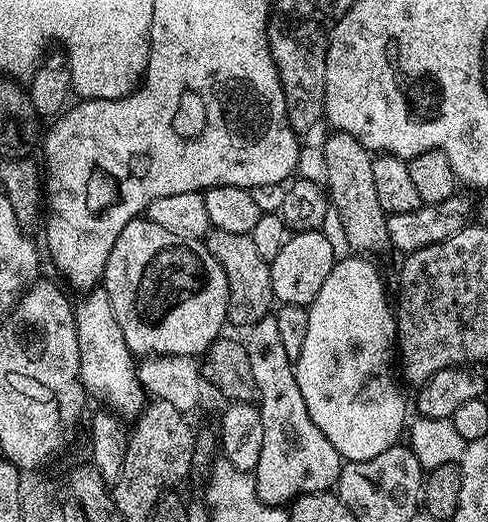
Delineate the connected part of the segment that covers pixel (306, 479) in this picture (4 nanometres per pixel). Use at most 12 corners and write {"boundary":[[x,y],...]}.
{"boundary":[[273,315],[245,333],[264,504],[331,491],[344,461],[312,422]]}

